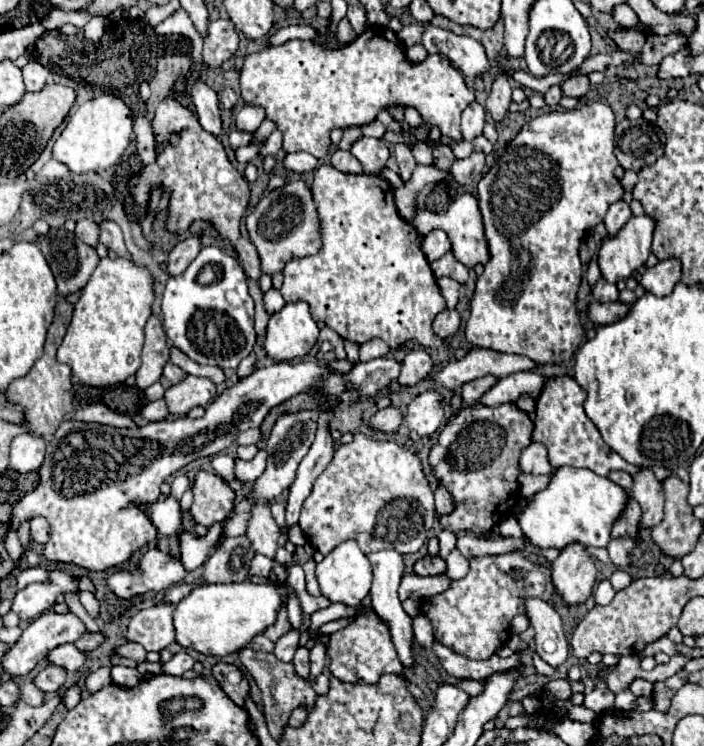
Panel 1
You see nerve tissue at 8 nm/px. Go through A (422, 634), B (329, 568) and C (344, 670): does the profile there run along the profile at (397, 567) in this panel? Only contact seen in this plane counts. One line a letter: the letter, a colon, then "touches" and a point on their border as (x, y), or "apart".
A: touches (413, 630)
B: touches (372, 572)
C: touches (389, 635)

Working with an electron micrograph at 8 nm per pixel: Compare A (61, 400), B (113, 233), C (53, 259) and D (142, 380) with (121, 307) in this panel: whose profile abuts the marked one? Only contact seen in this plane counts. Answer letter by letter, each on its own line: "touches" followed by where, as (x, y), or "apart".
A: touches (61, 342)
B: touches (125, 258)
C: touches (91, 275)
D: touches (142, 345)

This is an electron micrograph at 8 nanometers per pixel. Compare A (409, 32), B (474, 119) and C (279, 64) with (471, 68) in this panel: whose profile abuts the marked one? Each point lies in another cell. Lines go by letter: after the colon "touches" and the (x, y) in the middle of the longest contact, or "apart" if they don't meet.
A: touches (422, 33)
B: apart
C: touches (450, 62)

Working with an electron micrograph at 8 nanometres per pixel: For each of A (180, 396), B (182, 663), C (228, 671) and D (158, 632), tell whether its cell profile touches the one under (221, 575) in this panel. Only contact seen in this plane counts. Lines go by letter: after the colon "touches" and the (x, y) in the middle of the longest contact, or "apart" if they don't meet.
A: apart
B: apart
C: apart
D: apart

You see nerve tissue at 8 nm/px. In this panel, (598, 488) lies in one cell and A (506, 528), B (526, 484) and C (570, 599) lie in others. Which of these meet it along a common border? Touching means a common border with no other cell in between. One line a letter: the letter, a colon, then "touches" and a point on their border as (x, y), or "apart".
A: touches (521, 527)
B: touches (543, 488)
C: touches (574, 543)

